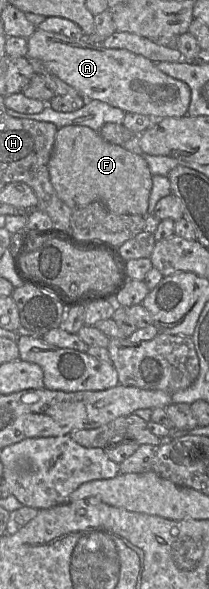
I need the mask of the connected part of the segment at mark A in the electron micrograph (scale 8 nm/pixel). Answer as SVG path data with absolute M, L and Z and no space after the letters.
M37 28L27 39L26 57L40 63L45 70L75 88L87 100L103 101L126 113L146 115L152 119L188 115L191 101L189 86L163 73L151 60L126 49L107 49L89 42L89 36L73 40L60 33Z

